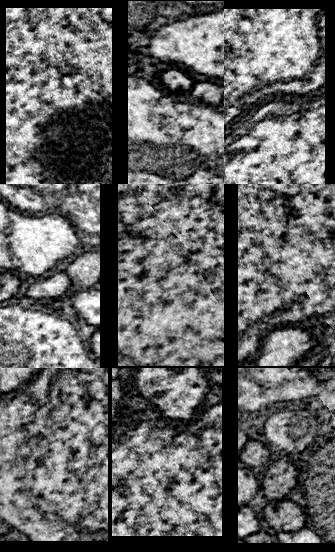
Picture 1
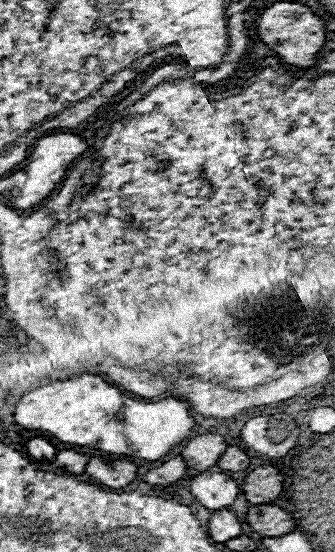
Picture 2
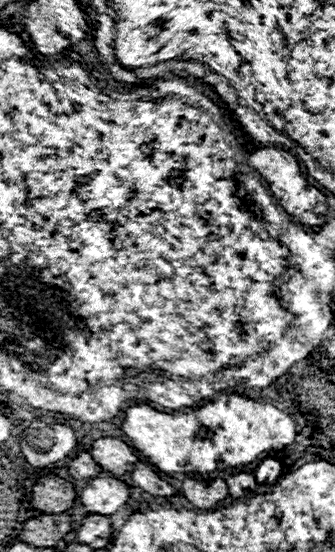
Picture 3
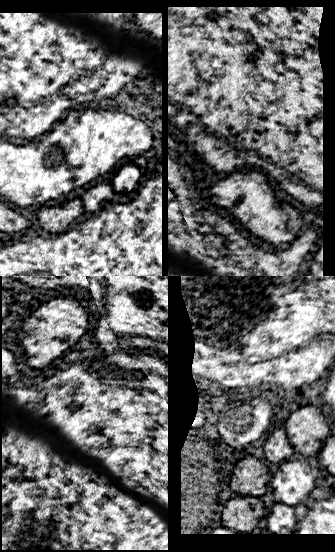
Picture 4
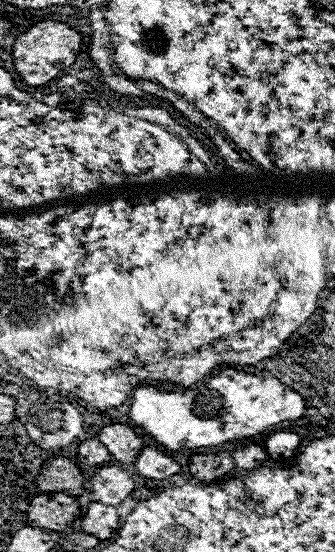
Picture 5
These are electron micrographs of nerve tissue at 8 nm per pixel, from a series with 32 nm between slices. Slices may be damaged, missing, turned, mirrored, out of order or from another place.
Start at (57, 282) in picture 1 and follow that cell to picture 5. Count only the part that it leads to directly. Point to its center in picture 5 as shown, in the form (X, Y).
(149, 464)

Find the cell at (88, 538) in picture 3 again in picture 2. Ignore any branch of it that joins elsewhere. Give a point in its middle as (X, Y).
(222, 525)

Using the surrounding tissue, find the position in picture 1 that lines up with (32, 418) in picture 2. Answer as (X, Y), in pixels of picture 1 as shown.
(169, 50)

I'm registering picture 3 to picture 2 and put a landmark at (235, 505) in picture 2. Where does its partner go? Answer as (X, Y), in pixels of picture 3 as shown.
(83, 512)

